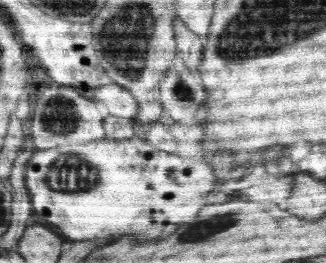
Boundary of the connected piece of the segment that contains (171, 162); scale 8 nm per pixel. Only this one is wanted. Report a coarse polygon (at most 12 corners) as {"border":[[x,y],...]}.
{"border":[[146,140],[46,150],[98,170],[88,192],[25,182],[38,224],[68,241],[162,241],[208,204],[202,157]]}

